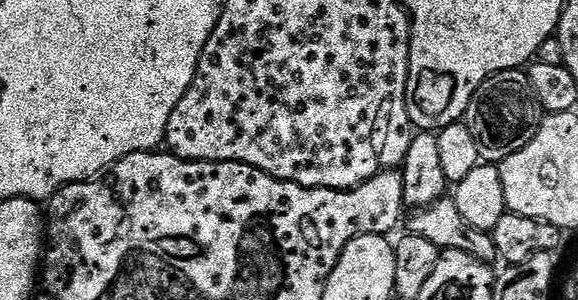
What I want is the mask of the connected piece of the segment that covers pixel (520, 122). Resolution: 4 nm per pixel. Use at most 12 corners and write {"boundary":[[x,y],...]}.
{"boundary":[[529,72],[480,83],[464,123],[479,158],[501,163],[536,139]]}

